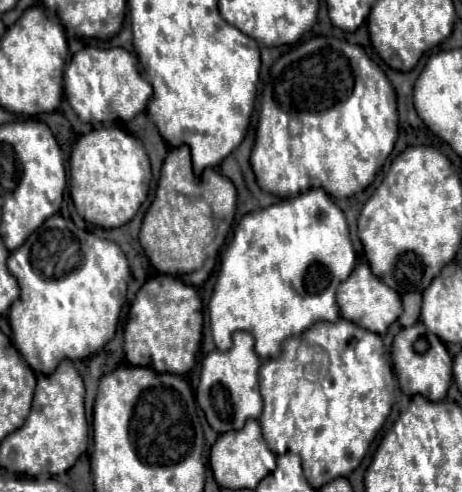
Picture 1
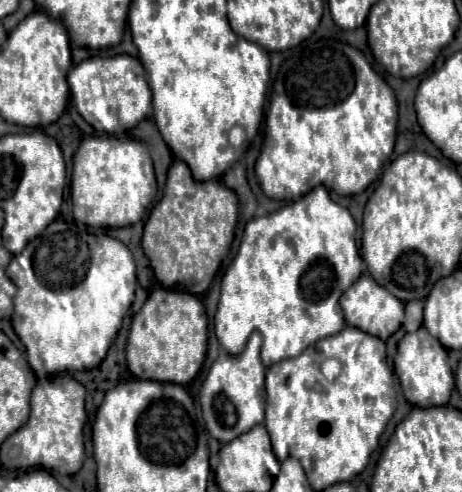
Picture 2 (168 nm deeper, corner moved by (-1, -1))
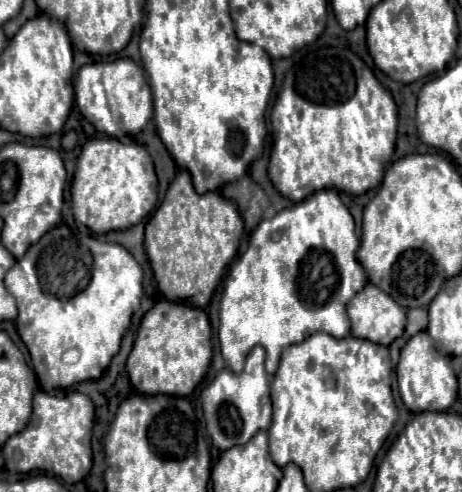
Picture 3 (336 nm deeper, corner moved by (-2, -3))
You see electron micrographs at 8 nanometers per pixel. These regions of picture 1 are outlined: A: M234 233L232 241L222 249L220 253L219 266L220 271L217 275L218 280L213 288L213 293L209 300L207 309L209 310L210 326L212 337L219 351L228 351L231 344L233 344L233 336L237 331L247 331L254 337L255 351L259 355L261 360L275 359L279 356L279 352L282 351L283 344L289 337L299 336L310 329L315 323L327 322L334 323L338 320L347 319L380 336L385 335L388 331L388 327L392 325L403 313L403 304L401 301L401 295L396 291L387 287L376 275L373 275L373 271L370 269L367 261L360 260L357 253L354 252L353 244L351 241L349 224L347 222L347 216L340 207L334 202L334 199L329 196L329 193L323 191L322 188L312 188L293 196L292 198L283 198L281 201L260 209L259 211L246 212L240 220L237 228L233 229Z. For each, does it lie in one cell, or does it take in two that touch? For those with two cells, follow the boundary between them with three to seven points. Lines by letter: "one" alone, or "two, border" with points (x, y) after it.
A: two, border (358, 260), (355, 267), (335, 290), (335, 301), (341, 317)

